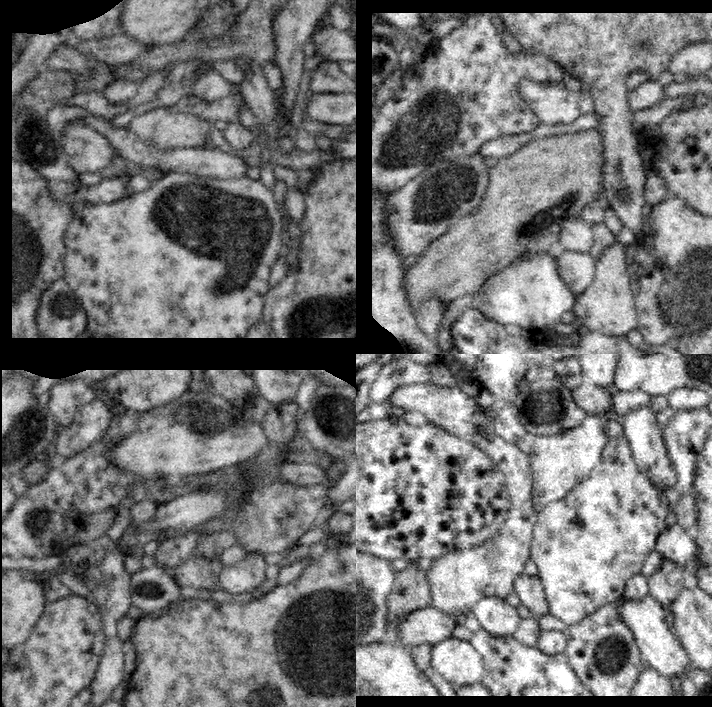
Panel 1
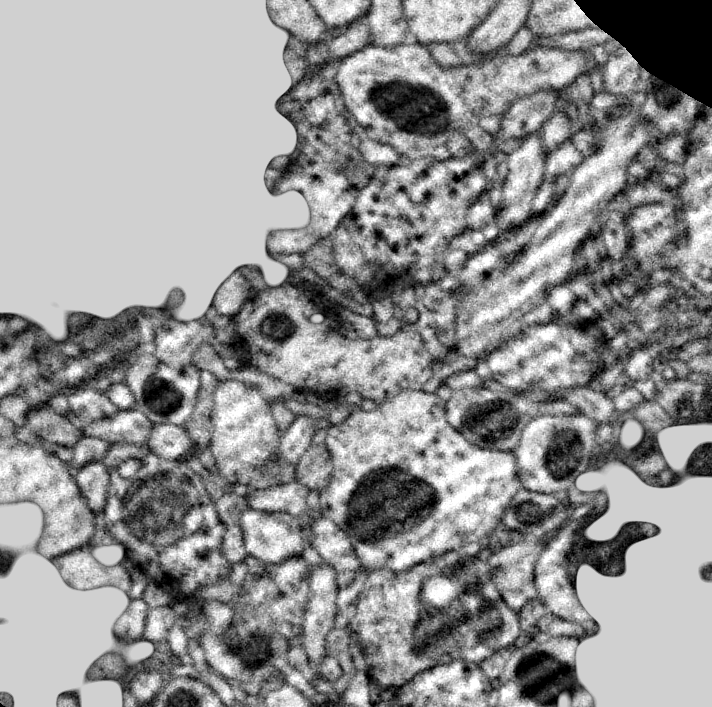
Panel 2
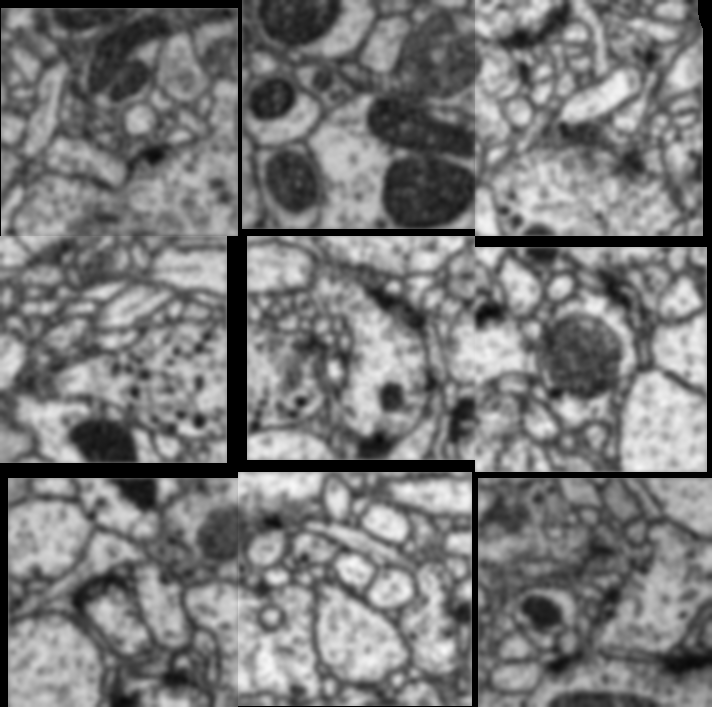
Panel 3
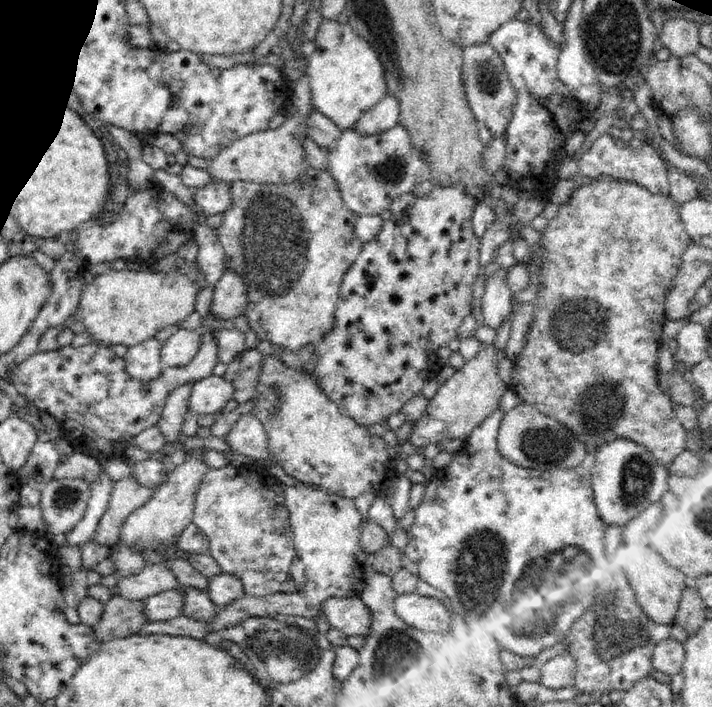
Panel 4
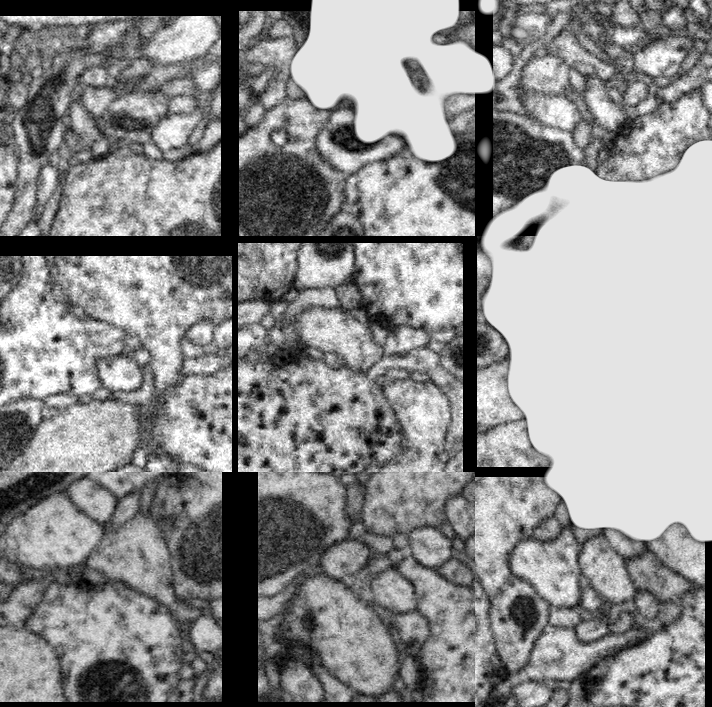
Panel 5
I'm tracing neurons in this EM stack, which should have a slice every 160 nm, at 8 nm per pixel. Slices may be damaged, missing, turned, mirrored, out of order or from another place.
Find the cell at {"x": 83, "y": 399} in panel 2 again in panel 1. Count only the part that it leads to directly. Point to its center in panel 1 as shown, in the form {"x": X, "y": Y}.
{"x": 703, "y": 625}

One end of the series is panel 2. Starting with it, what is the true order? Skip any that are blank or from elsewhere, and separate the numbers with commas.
2, 3, 4, 5, 1

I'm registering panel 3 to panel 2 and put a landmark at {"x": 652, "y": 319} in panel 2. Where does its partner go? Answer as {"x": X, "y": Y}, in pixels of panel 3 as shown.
{"x": 92, "y": 159}

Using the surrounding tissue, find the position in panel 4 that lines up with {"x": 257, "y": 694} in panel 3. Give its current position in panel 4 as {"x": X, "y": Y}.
{"x": 108, "y": 201}

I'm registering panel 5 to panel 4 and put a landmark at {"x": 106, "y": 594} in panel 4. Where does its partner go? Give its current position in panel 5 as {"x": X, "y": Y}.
{"x": 618, "y": 585}

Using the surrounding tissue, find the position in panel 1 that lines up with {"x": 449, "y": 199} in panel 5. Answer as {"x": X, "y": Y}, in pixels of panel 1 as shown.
{"x": 152, "y": 244}

